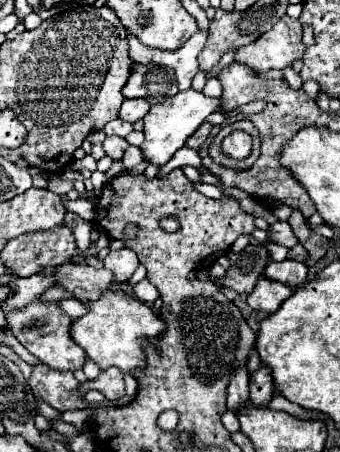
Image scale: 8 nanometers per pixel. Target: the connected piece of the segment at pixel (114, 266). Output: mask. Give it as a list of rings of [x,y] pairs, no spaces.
[[[120,249],[120,251],[110,251],[104,259],[104,267],[114,273],[116,283],[124,283],[132,277],[132,273],[138,269],[138,257],[132,249]]]

